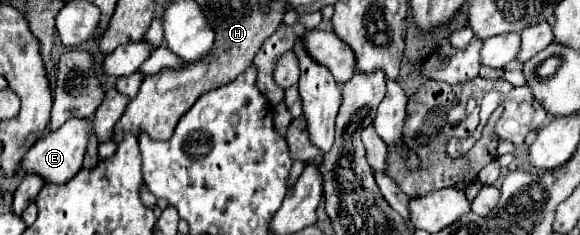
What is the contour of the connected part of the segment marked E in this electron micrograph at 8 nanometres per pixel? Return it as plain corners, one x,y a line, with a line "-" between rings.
67,120
59,130
49,132
45,138
39,138
35,146
31,146
27,156
23,156
21,160
21,170
29,176
31,174
41,176
45,182
51,184
67,184
83,164
83,154
91,128
93,128
91,120

